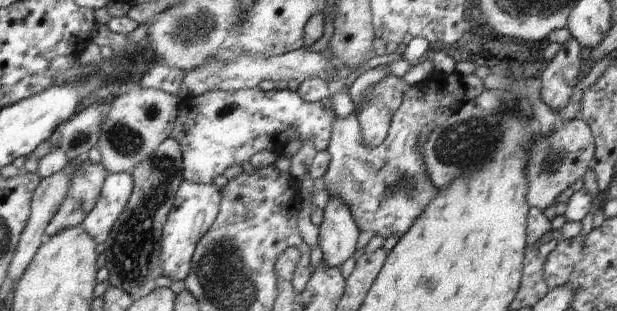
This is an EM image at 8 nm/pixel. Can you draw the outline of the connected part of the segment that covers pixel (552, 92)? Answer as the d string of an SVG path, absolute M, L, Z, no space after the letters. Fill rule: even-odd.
M569 38L561 44L555 58L541 72L541 100L557 116L559 110L569 102L571 90L575 88L575 78L581 68L581 46L577 40Z

